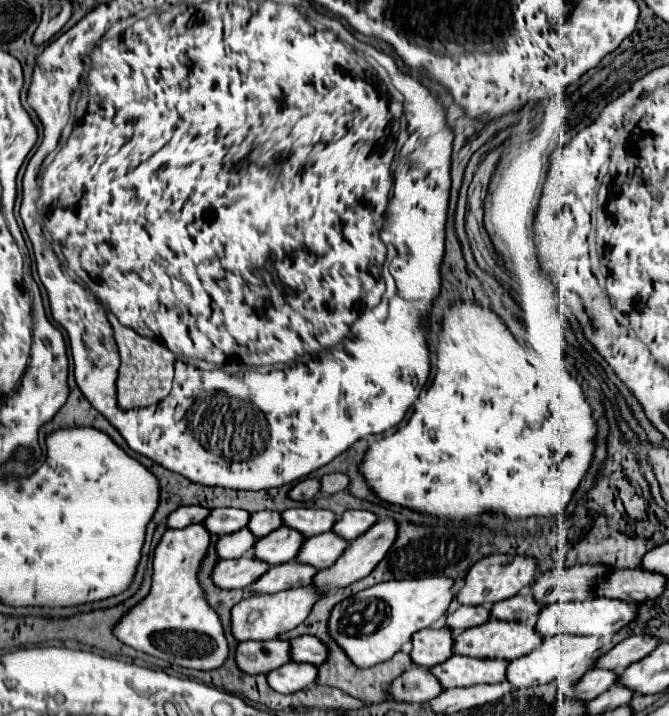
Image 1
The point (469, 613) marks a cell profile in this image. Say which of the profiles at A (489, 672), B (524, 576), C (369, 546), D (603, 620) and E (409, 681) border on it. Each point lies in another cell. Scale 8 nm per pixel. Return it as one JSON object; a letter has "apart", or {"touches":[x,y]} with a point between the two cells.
{"A":"apart","B":{"touches":[477,605]},"C":"apart","D":"apart","E":"apart"}

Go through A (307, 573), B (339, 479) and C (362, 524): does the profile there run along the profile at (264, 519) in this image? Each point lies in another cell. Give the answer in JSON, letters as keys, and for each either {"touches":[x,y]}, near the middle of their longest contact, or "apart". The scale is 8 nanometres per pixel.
{"A":"apart","B":"apart","C":"apart"}

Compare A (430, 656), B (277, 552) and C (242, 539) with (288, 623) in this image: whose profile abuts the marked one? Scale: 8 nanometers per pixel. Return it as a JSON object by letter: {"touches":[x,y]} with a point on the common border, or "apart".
{"A":"apart","B":"apart","C":"apart"}

